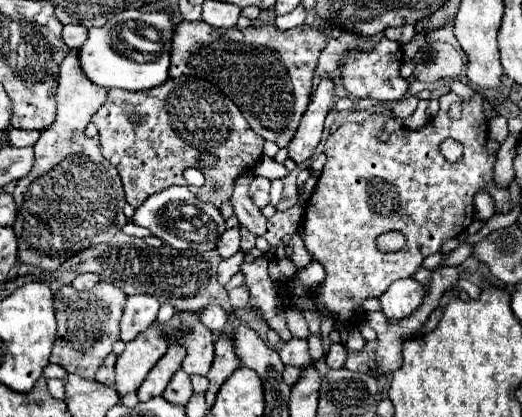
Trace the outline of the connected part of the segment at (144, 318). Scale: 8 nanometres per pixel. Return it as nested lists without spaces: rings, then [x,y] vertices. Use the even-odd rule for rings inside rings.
[[[142,294],[128,296],[124,304],[124,316],[120,320],[120,340],[130,342],[140,332],[144,332],[156,320],[158,308],[160,302],[152,300],[152,296],[142,296]]]

